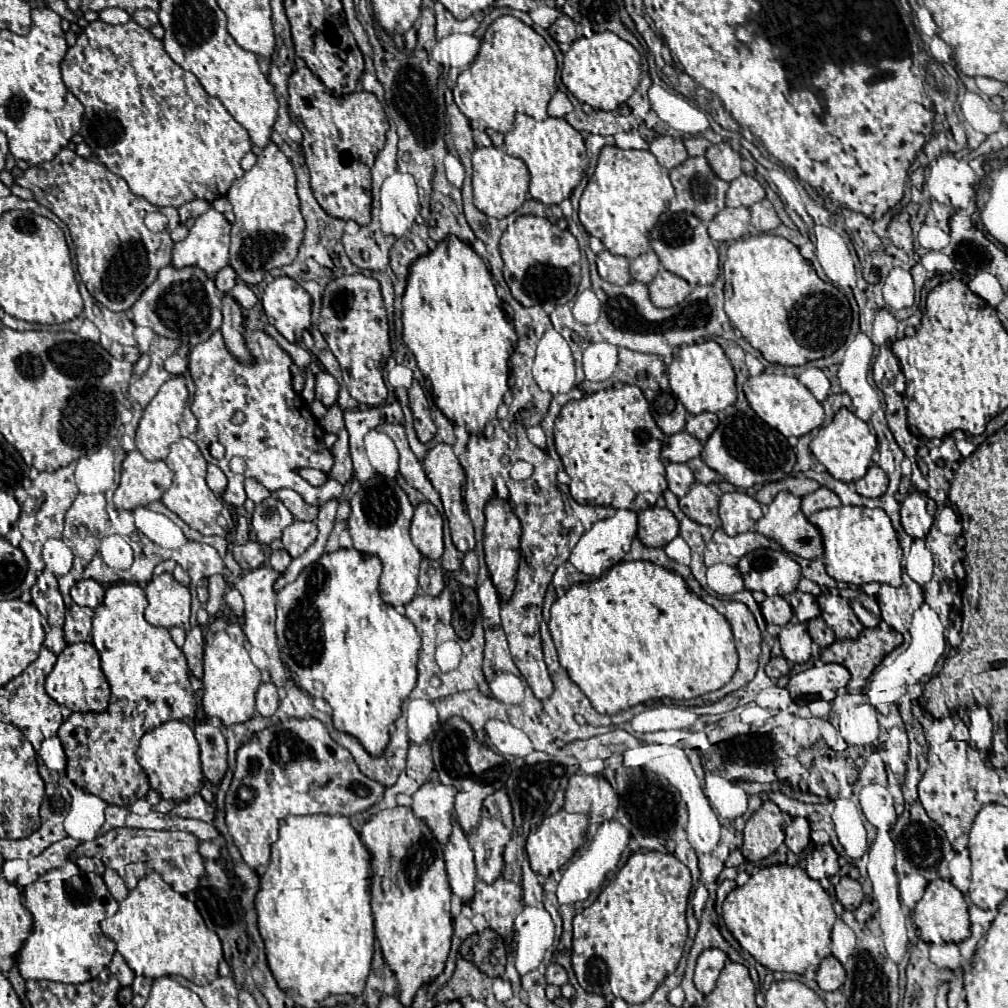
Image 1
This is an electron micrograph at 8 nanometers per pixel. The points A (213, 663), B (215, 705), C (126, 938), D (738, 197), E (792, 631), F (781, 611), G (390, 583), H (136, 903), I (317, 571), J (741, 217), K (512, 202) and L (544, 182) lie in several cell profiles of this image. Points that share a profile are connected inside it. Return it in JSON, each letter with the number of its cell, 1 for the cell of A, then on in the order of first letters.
{"A":1,"B":1,"C":2,"D":3,"E":4,"F":5,"G":6,"H":2,"I":7,"J":8,"K":9,"L":10}

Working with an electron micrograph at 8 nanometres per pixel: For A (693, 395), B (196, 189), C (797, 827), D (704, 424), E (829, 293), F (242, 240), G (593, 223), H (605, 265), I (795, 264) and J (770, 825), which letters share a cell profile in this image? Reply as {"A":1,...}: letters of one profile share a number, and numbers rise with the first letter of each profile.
{"A":1,"B":2,"C":3,"D":4,"E":5,"F":6,"G":7,"H":8,"I":5,"J":9}

